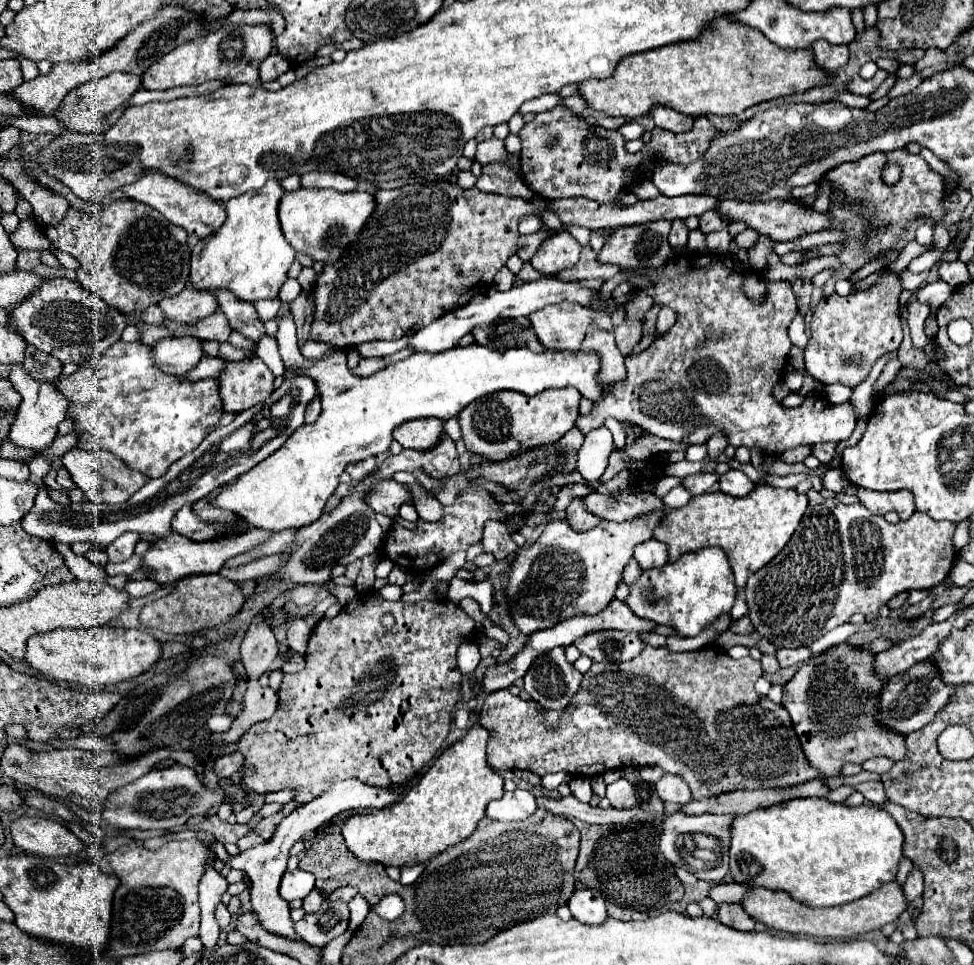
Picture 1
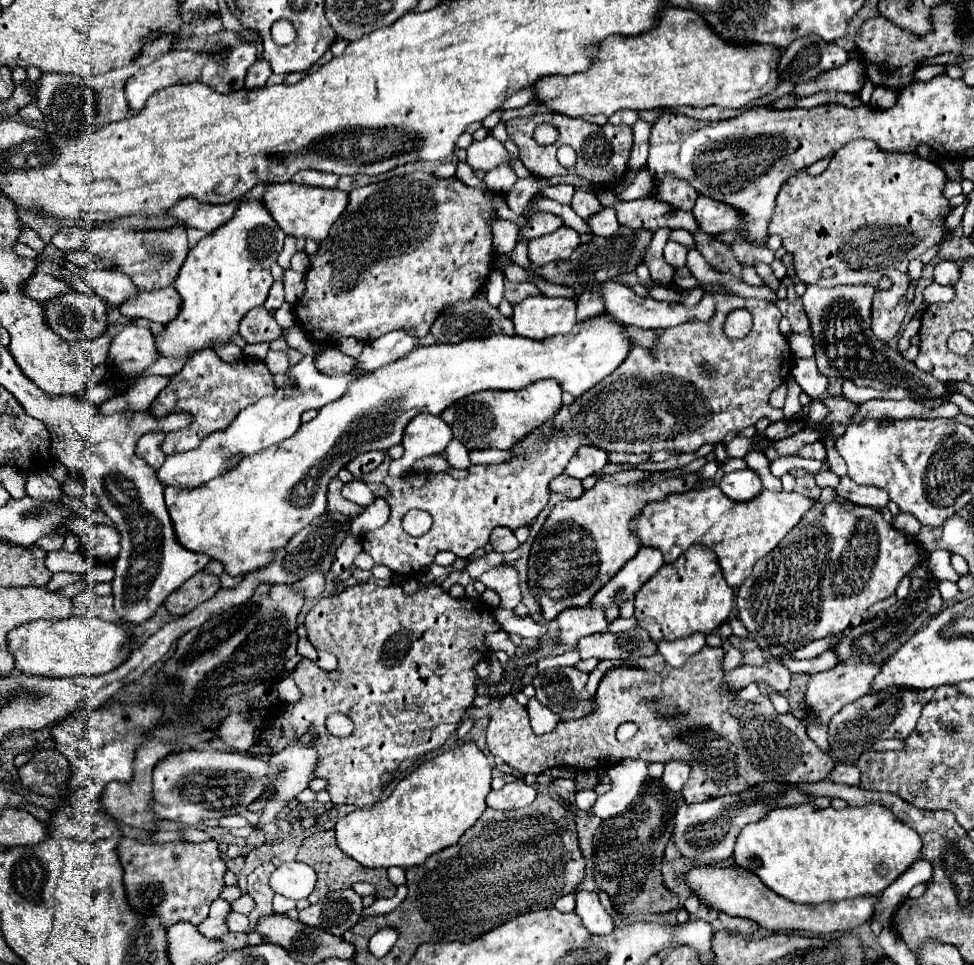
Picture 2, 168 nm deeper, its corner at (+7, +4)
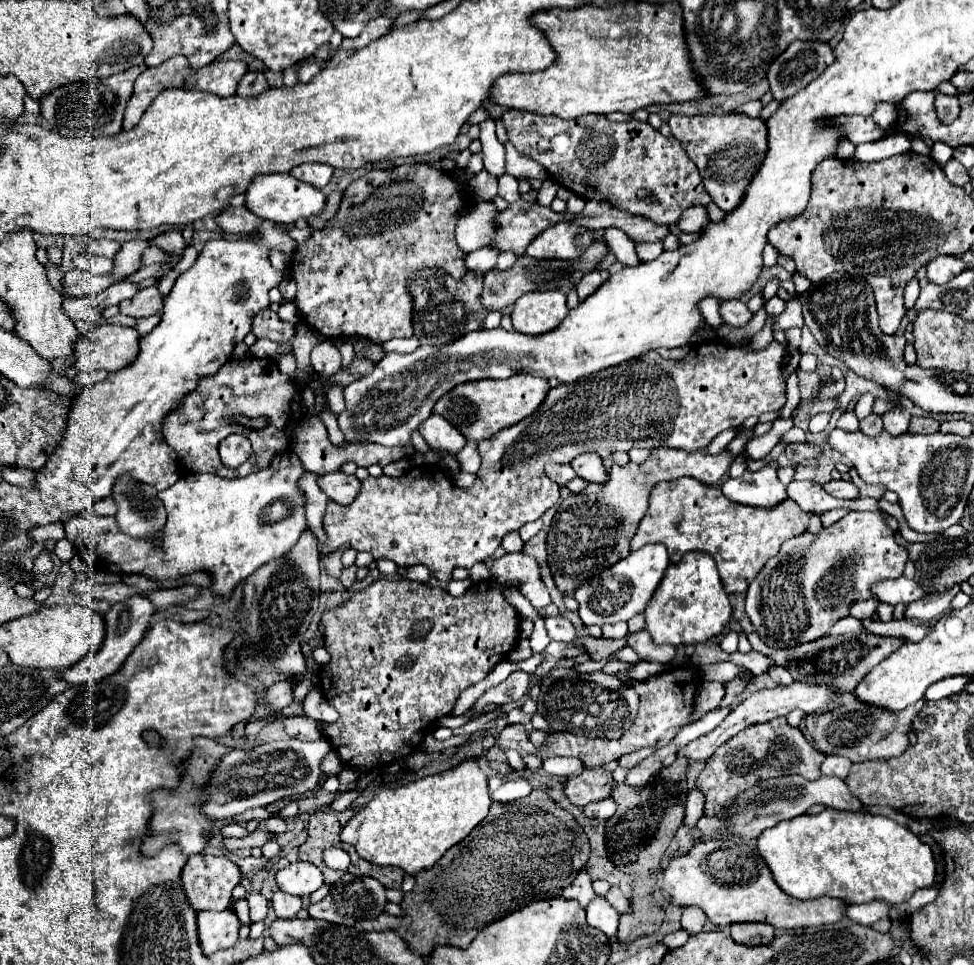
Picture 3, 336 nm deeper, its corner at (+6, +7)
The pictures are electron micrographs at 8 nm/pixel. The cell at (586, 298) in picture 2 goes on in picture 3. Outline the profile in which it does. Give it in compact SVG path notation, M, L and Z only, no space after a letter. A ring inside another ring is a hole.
M598 271L598 273L588 273L578 285L576 285L576 291L578 291L578 299L584 301L586 297L590 297L600 285L604 285L608 281L610 273L608 271Z

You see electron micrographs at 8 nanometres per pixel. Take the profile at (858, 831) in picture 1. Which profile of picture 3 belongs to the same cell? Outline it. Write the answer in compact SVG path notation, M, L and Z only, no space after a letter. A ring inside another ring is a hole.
M824 809L818 815L798 815L788 821L764 829L758 835L758 853L766 861L774 875L778 887L794 899L818 899L818 897L838 897L852 903L868 903L874 899L884 899L892 905L904 903L920 887L930 887L934 883L936 867L932 859L932 849L922 843L908 827L884 815L872 815L868 811L834 811Z

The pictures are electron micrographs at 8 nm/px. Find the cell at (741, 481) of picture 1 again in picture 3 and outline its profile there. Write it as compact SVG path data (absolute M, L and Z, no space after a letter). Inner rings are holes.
M762 467L758 471L746 469L740 477L726 479L722 483L722 493L730 501L754 507L778 505L778 501L784 501L788 497L786 487L778 481L772 467Z

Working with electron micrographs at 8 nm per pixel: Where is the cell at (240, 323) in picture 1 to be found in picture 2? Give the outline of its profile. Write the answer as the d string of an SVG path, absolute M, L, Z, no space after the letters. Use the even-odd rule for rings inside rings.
M253 308L239 326L239 334L247 340L247 344L259 344L259 342L271 342L281 336L283 328L277 324L277 320L263 308Z

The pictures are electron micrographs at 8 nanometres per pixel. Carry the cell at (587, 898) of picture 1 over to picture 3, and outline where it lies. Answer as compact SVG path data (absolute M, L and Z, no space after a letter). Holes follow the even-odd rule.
M596 895L588 907L586 907L586 915L588 915L588 925L600 929L602 933L606 933L608 937L614 937L616 935L616 929L618 929L618 911L610 907L610 903Z

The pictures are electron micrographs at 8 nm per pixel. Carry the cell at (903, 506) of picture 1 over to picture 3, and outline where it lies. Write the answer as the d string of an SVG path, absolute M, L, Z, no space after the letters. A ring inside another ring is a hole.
M846 479L828 481L828 483L824 483L824 489L826 489L826 493L830 493L832 497L838 497L838 499L856 499L858 497L858 487Z

